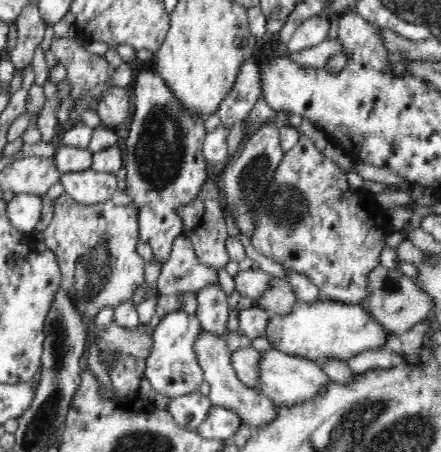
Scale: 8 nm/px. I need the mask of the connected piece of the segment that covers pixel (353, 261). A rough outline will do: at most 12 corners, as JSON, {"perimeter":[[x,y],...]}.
{"perimeter":[[301,135],[250,237],[360,305],[387,212]]}

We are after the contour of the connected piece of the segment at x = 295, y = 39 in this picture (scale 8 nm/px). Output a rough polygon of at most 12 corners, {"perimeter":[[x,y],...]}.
{"perimeter":[[306,19],[286,42],[296,52],[324,42],[330,20]]}

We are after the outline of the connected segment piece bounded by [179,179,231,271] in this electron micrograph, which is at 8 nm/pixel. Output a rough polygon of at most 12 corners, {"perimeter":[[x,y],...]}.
{"perimeter":[[207,179],[179,211],[183,235],[214,271],[231,261],[222,192]]}

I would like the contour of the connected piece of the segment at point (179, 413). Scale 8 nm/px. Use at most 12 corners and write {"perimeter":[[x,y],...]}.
{"perimeter":[[198,391],[170,397],[166,409],[182,428],[196,431],[212,405]]}

